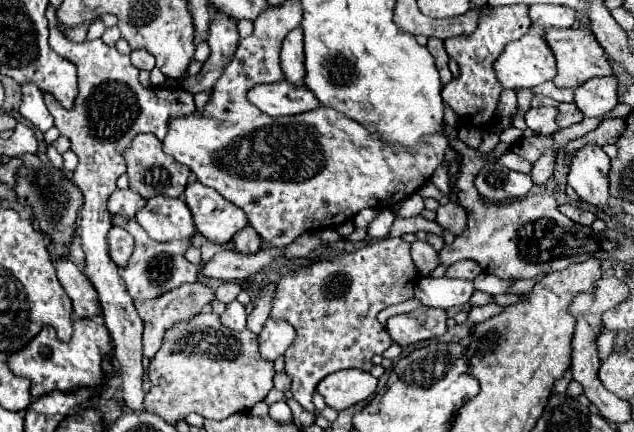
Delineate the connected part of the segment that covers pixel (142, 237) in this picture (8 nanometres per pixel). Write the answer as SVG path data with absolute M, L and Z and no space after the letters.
M114 216L114 224L126 228L136 240L134 252L132 252L126 268L120 270L124 286L128 290L128 294L132 296L132 300L152 300L186 282L196 282L198 266L190 266L190 262L184 258L184 252L192 246L192 242L188 242L188 240L174 240L174 242L166 242L166 244L154 242L140 228L140 224L136 224L136 220L126 220L122 216Z

